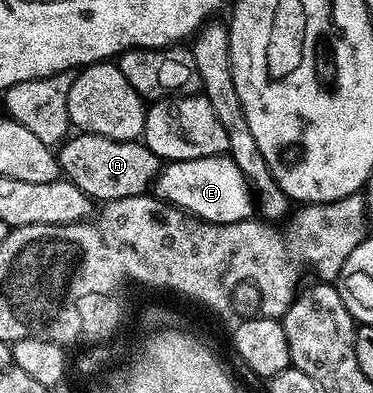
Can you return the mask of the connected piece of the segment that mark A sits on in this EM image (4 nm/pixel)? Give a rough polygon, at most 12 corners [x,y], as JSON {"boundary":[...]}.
{"boundary":[[74,133],[61,174],[94,201],[137,195],[160,160],[145,142]]}

